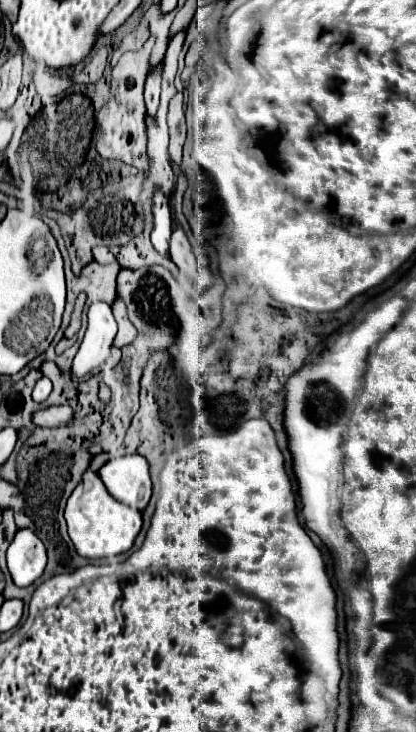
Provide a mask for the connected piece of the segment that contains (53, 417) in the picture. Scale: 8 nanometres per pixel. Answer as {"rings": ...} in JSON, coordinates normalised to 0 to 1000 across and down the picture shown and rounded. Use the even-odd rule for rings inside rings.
{"rings":[[[151,553],[151,556],[118,556],[103,561],[89,561],[79,567],[79,575],[94,583],[156,583],[175,575],[175,570],[180,570],[180,561],[166,553]]]}

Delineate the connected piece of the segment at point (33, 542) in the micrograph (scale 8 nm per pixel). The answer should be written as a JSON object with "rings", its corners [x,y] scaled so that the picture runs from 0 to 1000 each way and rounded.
{"rings":[[[46,723],[17,750],[17,772],[41,802],[75,799],[99,788],[113,772],[108,745],[79,731],[79,725]]]}

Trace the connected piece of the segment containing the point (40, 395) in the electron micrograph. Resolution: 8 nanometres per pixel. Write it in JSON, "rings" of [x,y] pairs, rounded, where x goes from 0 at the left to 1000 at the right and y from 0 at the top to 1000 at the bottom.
{"rings":[[[103,515],[89,520],[89,526],[79,531],[79,548],[103,551],[118,542],[118,537],[123,537],[123,520],[113,515]]]}

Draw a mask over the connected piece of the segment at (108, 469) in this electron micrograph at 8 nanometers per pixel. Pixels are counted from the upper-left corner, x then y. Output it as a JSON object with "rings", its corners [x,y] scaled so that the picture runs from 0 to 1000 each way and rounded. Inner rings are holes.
{"rings":[[[296,622],[267,627],[238,641],[238,652],[281,684],[334,698],[353,693],[368,663],[358,652],[358,633],[349,624]]]}

